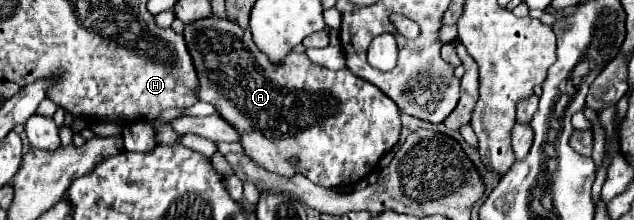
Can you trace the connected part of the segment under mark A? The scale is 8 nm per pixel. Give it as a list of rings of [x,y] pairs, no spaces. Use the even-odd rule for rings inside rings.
[[[205,17],[205,19],[199,19],[199,21],[193,21],[193,23],[185,23],[185,29],[183,29],[183,37],[185,37],[185,43],[187,43],[187,49],[189,49],[189,55],[193,59],[193,65],[195,65],[195,71],[197,71],[197,79],[199,79],[199,85],[197,85],[197,97],[199,101],[205,101],[205,103],[211,103],[217,113],[231,125],[239,131],[241,135],[241,145],[245,149],[245,153],[257,163],[261,165],[263,169],[267,171],[273,171],[281,177],[293,177],[295,173],[303,173],[309,181],[313,181],[315,185],[321,185],[325,189],[335,189],[335,187],[349,187],[349,185],[355,185],[359,181],[363,181],[369,173],[375,171],[381,155],[385,155],[389,149],[393,149],[393,145],[399,141],[399,135],[401,135],[401,117],[399,117],[399,109],[393,105],[393,101],[389,97],[385,97],[381,93],[381,89],[377,89],[375,85],[371,85],[369,81],[363,81],[361,77],[355,77],[349,69],[339,69],[339,71],[329,71],[325,67],[319,67],[319,65],[313,65],[307,55],[303,51],[291,51],[283,57],[281,63],[271,63],[269,57],[265,53],[261,53],[257,49],[257,45],[253,43],[251,39],[251,31],[249,29],[241,29],[235,21],[229,21],[225,17]],[[291,157],[297,157],[299,159],[299,165],[291,165],[289,159]]]

